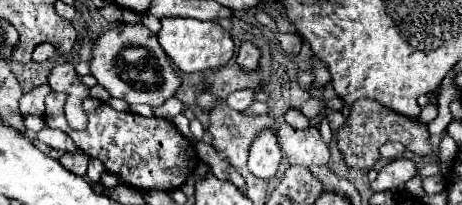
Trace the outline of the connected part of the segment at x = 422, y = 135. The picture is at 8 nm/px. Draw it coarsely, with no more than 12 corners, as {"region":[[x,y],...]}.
{"region":[[372,100],[338,130],[346,164],[370,170],[378,148],[400,142],[424,156],[428,128]]}

